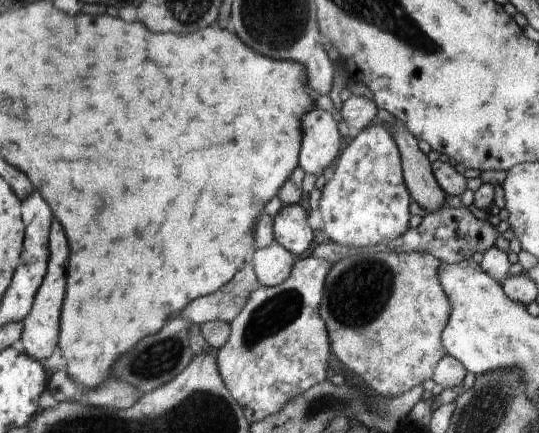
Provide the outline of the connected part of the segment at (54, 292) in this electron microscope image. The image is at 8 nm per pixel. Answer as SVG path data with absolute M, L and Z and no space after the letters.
M53 220L53 264L47 267L45 278L42 280L38 291L36 292L31 312L27 319L23 321L23 350L25 354L33 357L35 360L49 358L53 350L59 344L59 312L61 304L65 298L65 278L67 278L67 264L69 264L69 244L65 238L65 232L57 220Z

